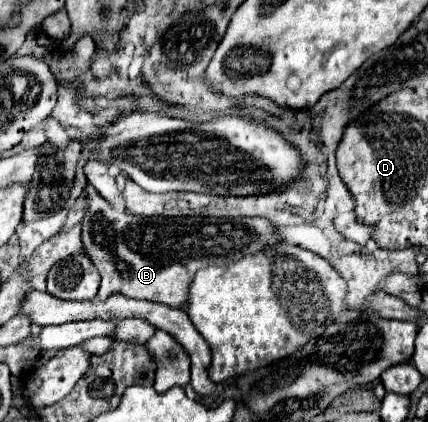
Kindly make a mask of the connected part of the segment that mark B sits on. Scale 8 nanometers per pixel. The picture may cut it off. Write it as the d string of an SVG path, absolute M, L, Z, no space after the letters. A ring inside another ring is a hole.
M88 185L88 213L82 219L82 243L86 255L92 259L96 269L102 275L102 285L98 299L106 299L114 293L122 293L134 299L148 299L156 303L164 303L170 307L182 307L188 299L188 283L194 273L208 265L222 265L230 261L238 261L248 253L258 253L260 249L278 243L280 239L272 233L272 223L260 217L252 219L216 219L216 217L136 217L128 213L120 213L110 207L106 199L98 195L98 191Z

